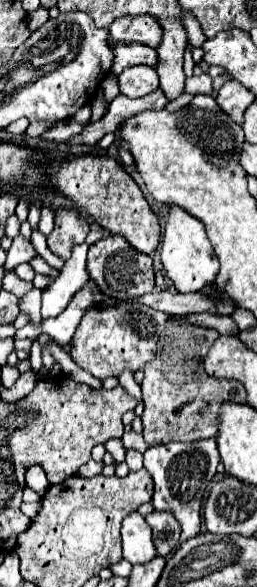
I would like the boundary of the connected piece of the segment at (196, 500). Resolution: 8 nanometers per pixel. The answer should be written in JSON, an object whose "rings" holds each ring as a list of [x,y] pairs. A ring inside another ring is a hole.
{"rings":[[[203,439],[195,443],[167,443],[159,447],[149,447],[145,451],[145,469],[151,473],[155,481],[155,493],[151,503],[155,509],[173,513],[181,525],[181,537],[175,549],[179,549],[181,543],[185,543],[187,539],[201,533],[203,495],[207,485],[215,477],[217,465],[219,465],[219,451],[215,439]]]}

